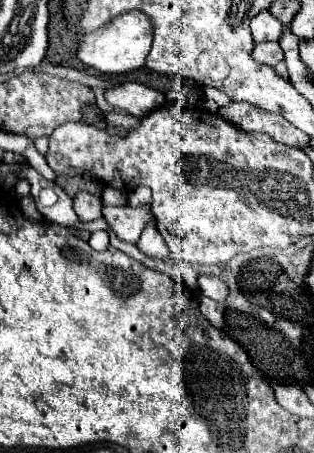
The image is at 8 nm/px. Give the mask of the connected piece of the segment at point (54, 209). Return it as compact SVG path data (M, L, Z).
M24 165L18 171L18 177L26 179L30 183L30 193L32 193L32 197L36 201L36 207L38 207L40 213L44 213L44 217L50 223L66 225L66 227L88 231L88 233L100 231L100 229L102 231L110 229L104 219L98 219L98 221L92 221L92 223L80 221L80 217L72 209L72 201L68 201L68 195L64 193L64 189L60 185L56 185L56 183L46 181L34 167Z

